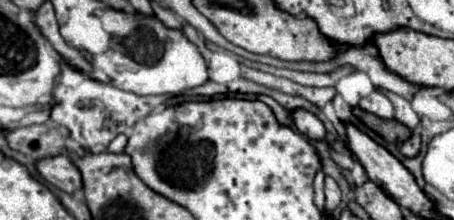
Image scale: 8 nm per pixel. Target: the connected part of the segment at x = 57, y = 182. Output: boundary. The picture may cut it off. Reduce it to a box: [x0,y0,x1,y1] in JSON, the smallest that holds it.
[38,156,82,194]

